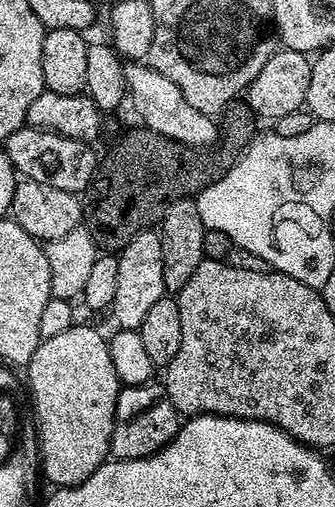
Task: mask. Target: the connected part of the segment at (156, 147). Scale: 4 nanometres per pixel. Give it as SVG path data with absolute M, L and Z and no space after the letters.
M247 101L230 102L226 118L227 127L222 127L221 141L214 148L187 146L146 128L129 131L107 155L102 155L95 179L85 191L85 222L95 222L111 238L128 240L142 230L158 227L172 204L182 198L194 199L206 186L223 178L237 156L257 137L257 119Z

